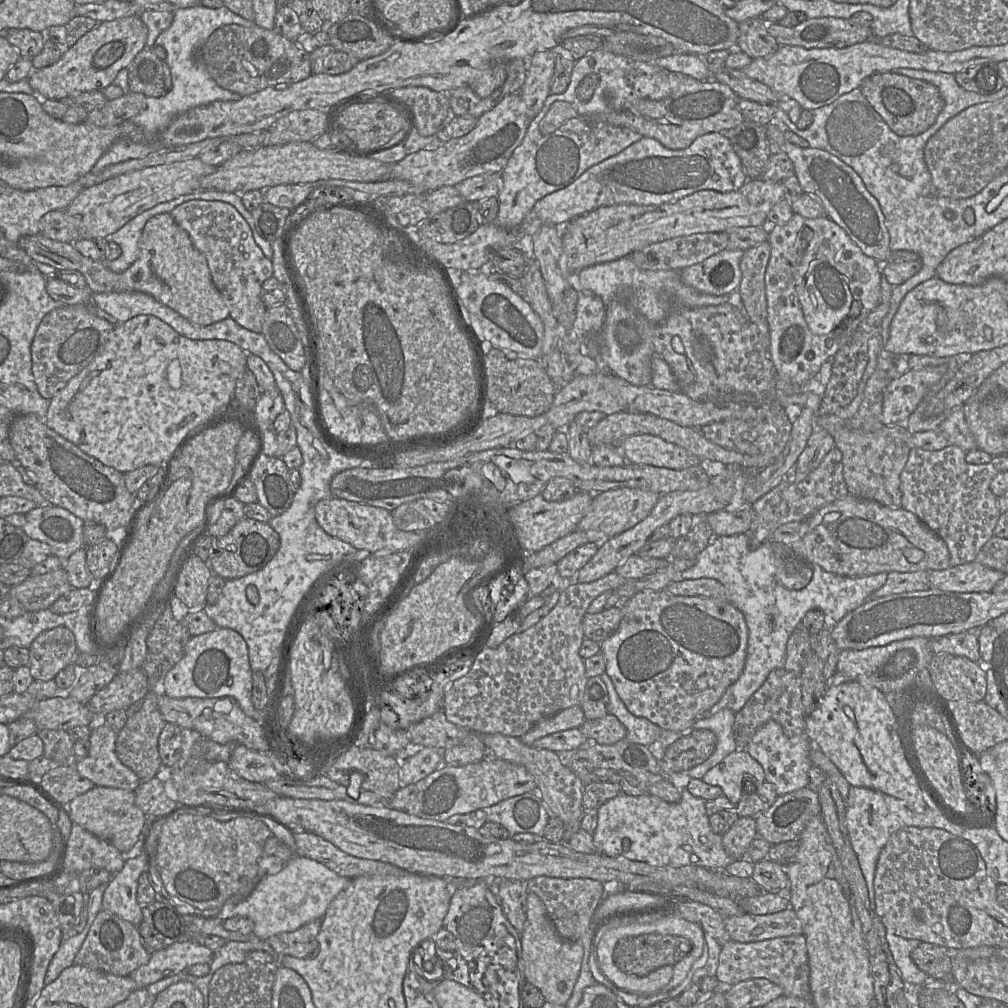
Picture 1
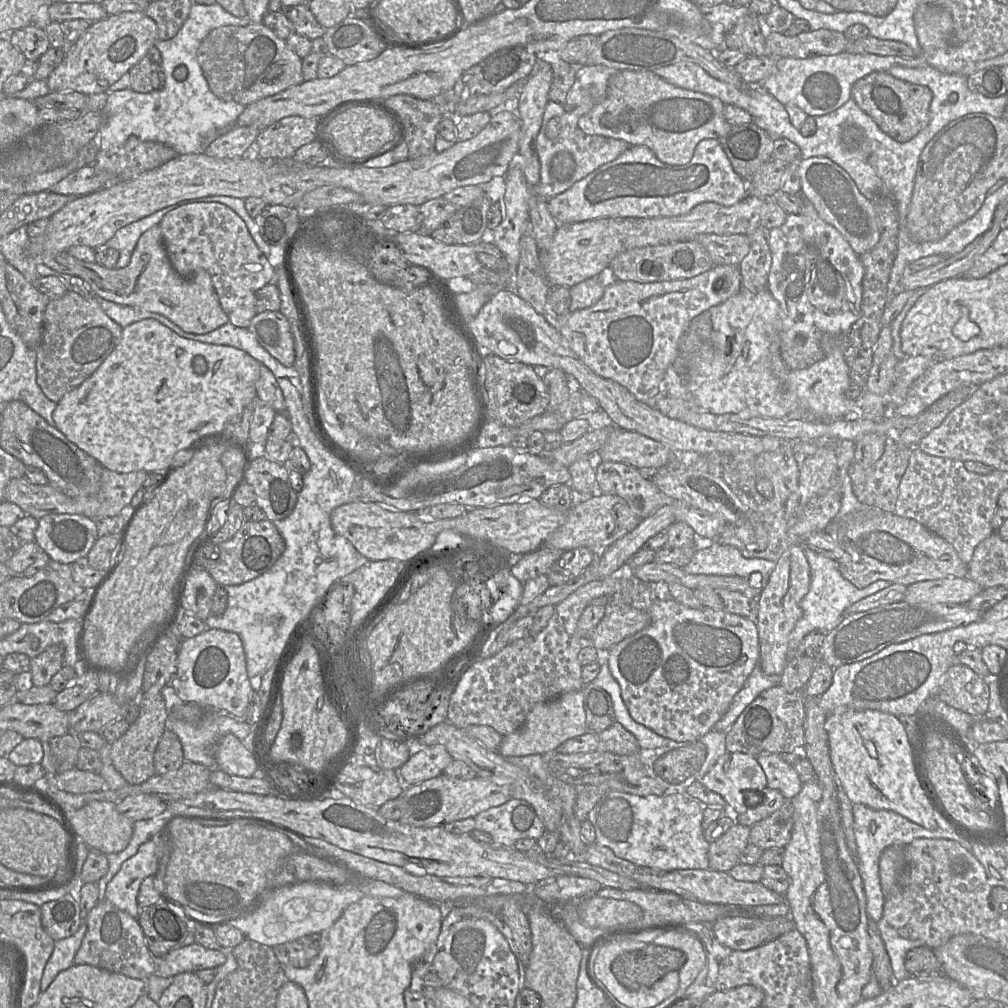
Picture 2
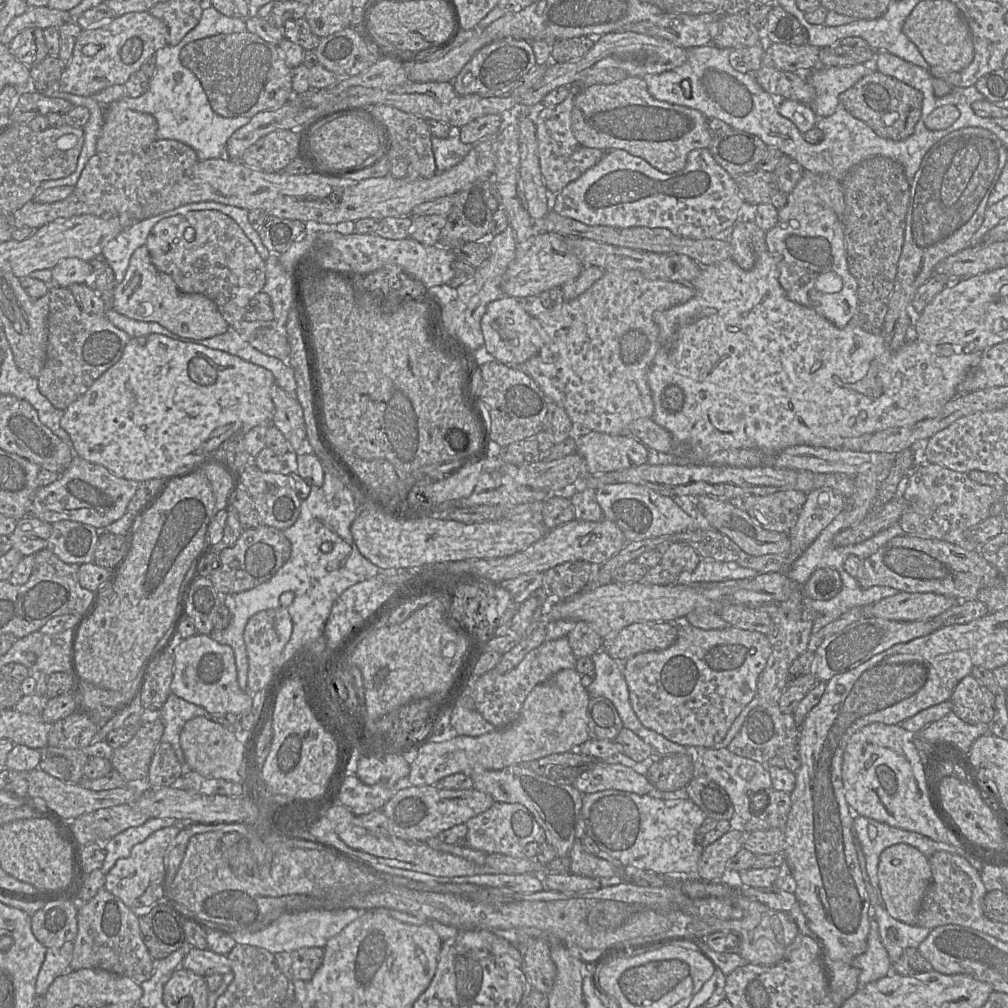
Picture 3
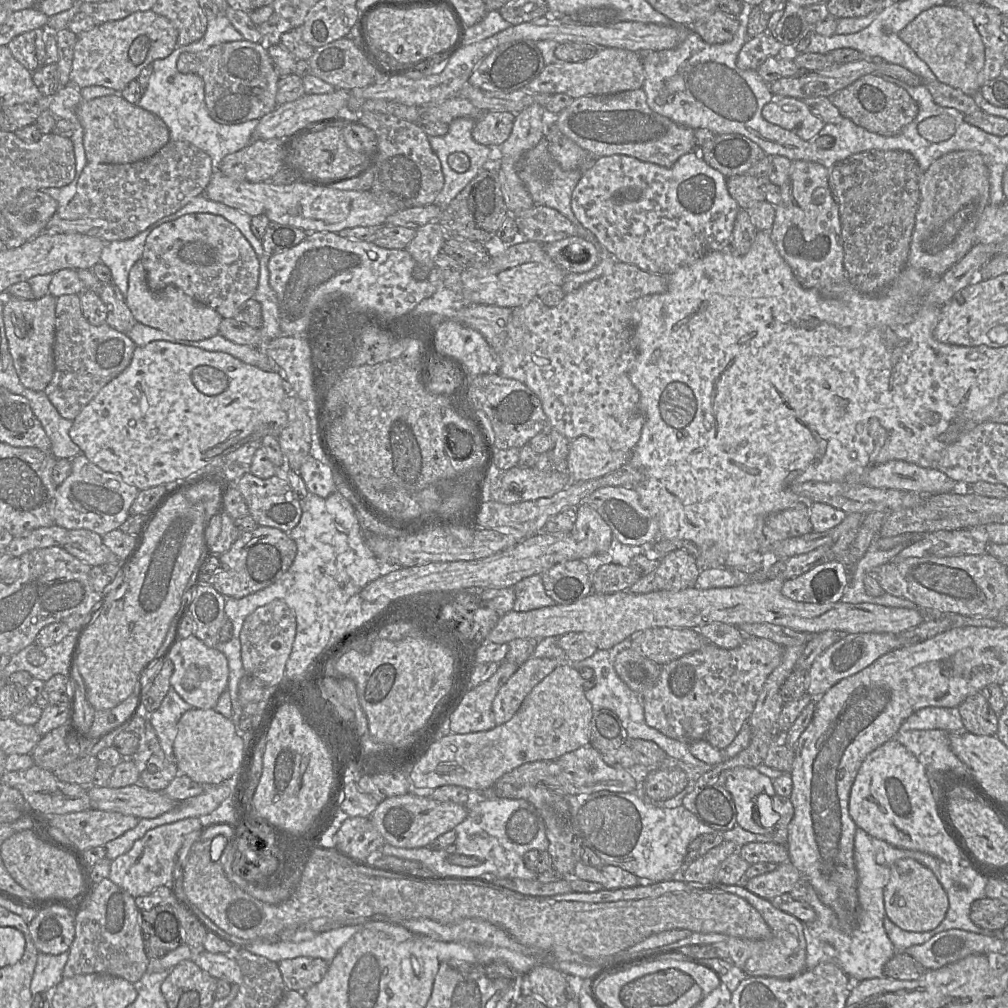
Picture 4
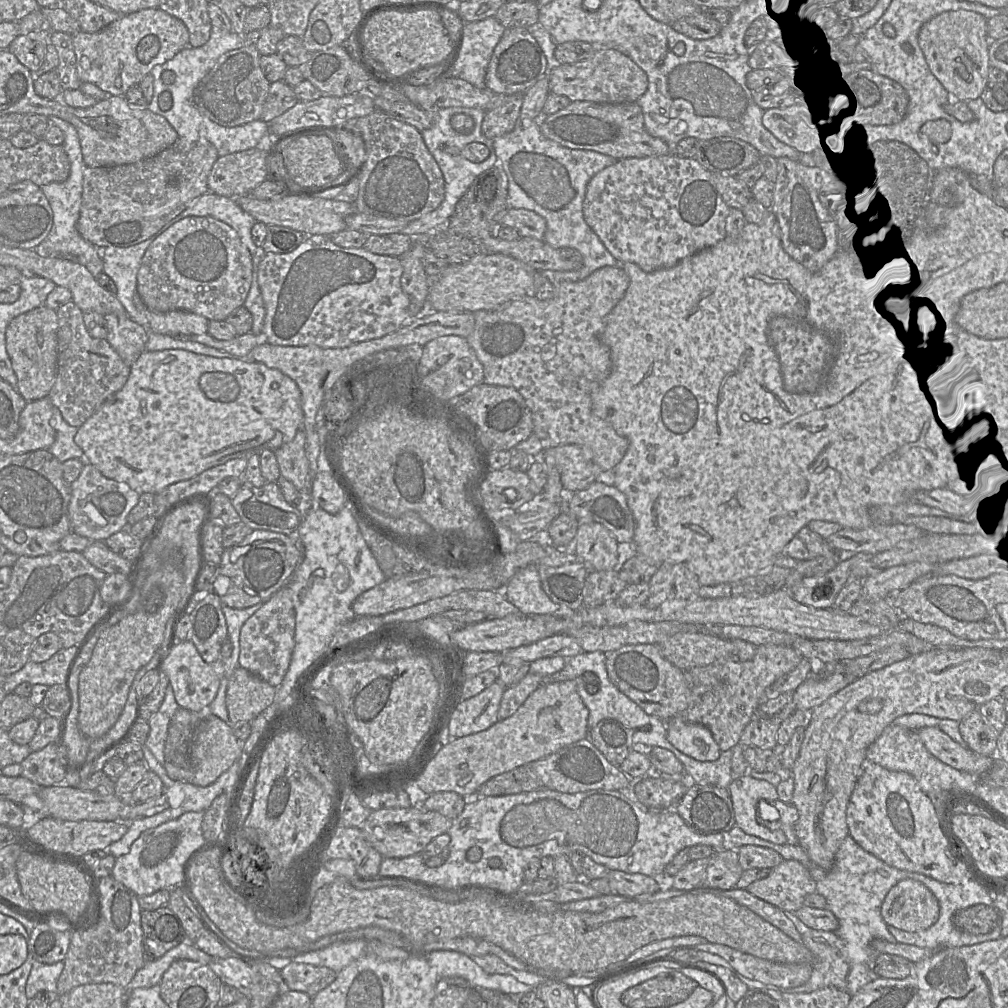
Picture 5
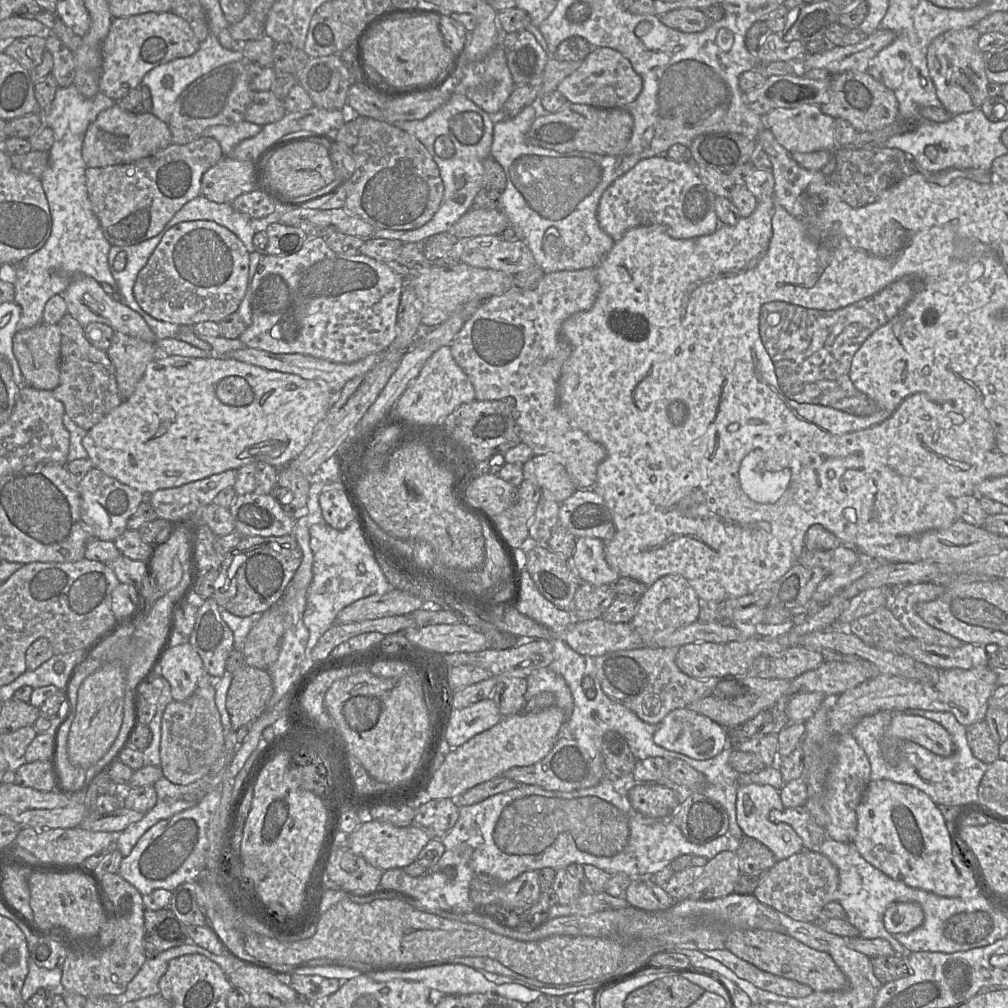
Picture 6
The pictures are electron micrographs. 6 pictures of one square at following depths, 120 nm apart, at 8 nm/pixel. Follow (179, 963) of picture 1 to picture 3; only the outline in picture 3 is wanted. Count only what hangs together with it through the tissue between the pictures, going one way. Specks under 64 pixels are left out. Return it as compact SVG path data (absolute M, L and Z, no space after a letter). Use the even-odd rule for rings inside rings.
M192 947L184 957L181 967L203 977L211 974L224 975L232 971L231 963L226 955L195 947Z

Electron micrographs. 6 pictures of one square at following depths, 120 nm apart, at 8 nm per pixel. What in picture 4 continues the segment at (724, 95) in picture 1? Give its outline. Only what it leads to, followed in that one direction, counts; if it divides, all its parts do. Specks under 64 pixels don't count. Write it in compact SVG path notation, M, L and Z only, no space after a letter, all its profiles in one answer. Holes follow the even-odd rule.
M643 88L609 95L587 95L573 99L555 116L559 130L580 147L595 156L622 154L663 167L671 167L682 155L696 148L694 129L674 122L653 111L647 104Z

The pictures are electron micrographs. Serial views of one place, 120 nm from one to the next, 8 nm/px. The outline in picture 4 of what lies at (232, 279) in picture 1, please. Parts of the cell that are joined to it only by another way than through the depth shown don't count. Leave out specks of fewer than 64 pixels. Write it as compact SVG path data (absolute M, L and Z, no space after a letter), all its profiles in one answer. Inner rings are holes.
M211 213L186 214L153 229L145 242L141 261L152 291L176 286L194 300L214 309L223 319L234 318L240 306L253 298L258 287L260 264L253 247L233 223Z

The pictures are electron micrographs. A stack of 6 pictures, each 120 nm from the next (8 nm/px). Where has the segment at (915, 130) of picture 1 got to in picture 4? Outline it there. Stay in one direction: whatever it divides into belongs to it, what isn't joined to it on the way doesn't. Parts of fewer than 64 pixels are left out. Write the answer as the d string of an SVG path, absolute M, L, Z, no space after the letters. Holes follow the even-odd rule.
M874 73L861 76L847 87L833 94L830 100L843 117L850 119L856 125L868 131L883 136L896 135L904 126L911 123L918 114L917 102L904 88Z

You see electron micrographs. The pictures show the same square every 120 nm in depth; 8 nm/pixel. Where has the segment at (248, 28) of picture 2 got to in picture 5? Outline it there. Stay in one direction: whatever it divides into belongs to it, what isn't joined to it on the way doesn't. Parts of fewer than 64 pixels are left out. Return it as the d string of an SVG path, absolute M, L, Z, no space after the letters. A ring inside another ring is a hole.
M250 43L223 54L195 87L193 105L201 114L224 127L259 120L271 84L260 67L260 58L261 54Z

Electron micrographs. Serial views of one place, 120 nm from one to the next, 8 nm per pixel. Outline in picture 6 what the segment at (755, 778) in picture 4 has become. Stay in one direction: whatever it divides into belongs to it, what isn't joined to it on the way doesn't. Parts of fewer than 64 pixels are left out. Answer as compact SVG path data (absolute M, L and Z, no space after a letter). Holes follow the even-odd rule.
M740 783L737 787L736 820L744 835L763 843L774 854L777 861L786 859L804 850L801 838L787 823L773 823L769 819L771 810L783 810L779 792L771 785Z

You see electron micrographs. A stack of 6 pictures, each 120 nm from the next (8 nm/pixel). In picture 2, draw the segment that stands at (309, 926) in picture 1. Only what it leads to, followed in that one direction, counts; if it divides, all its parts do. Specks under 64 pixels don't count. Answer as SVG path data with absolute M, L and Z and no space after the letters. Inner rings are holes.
M313 933L272 947L283 966L307 967L320 951L320 934Z

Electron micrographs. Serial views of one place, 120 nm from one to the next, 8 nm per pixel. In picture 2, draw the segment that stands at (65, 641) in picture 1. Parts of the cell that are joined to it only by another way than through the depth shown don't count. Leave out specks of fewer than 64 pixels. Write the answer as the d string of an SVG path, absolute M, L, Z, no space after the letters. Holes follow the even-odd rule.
M59 644L51 645L38 656L31 658L29 671L33 686L49 685L51 678L63 667L63 664L64 649Z

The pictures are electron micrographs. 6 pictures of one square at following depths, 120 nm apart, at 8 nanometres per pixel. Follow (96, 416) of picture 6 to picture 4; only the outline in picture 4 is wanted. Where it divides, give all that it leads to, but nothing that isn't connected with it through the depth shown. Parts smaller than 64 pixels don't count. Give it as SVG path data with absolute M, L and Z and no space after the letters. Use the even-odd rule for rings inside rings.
M62 295L56 300L55 369L44 393L62 417L73 421L107 383L129 366L135 348L127 334L106 323L100 326L90 324L83 316L78 295Z

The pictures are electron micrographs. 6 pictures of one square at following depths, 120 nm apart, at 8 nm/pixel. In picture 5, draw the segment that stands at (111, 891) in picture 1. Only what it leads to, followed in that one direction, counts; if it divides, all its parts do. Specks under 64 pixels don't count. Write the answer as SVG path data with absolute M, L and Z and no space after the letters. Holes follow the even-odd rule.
M191 811L144 831L133 842L129 853L116 858L112 877L138 897L151 895L161 889L183 886L188 860L206 843L202 830L204 816L205 811Z

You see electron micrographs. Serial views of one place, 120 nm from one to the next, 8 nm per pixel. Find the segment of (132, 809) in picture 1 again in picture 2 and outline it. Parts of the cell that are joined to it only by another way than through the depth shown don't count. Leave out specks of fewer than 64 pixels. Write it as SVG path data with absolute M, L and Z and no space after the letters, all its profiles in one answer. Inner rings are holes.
M92 801L84 807L69 812L69 820L79 841L91 850L107 854L124 850L133 834L133 823L116 809L117 803Z

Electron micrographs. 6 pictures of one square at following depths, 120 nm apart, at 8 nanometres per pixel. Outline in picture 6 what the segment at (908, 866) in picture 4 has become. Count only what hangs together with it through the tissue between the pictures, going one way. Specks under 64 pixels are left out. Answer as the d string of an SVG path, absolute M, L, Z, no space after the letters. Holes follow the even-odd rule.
M896 902L888 906L883 920L885 929L892 935L905 934L922 925L924 913L915 902Z

